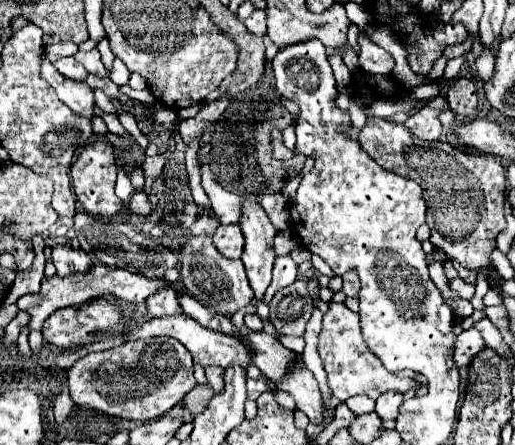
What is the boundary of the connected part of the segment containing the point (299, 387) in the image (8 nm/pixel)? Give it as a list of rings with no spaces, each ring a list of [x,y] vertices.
[[[300,367],[300,371],[296,371],[296,375],[292,375],[292,379],[286,379],[284,383],[276,383],[276,387],[294,397],[296,407],[308,415],[310,423],[318,425],[324,421],[322,395],[320,395],[314,375],[306,367]]]

